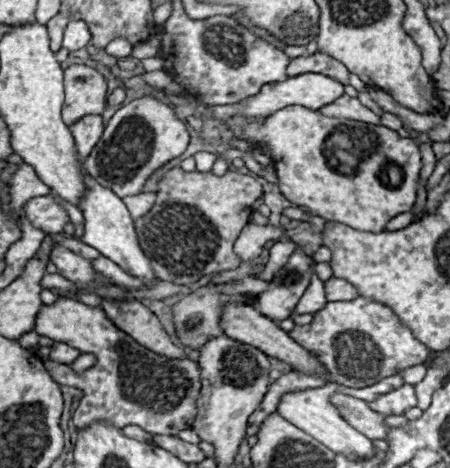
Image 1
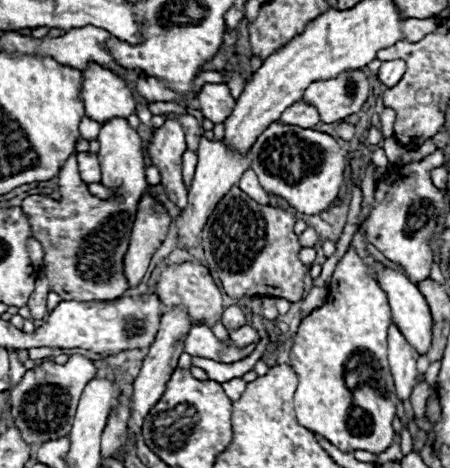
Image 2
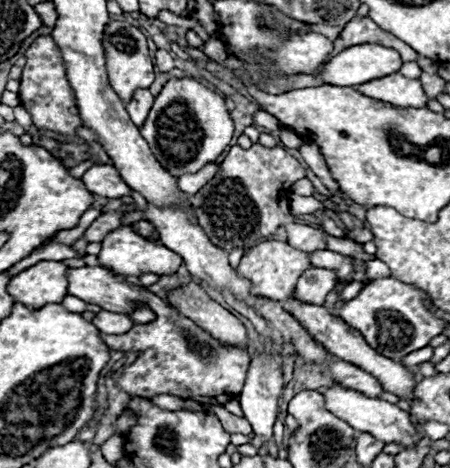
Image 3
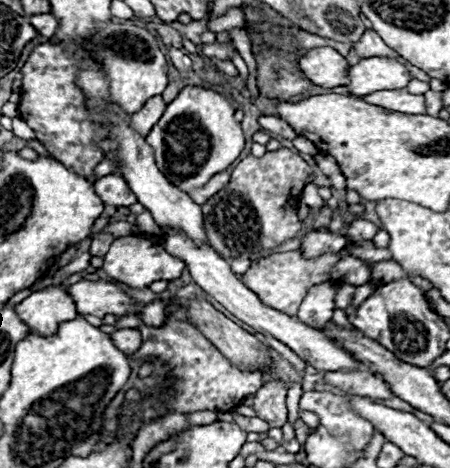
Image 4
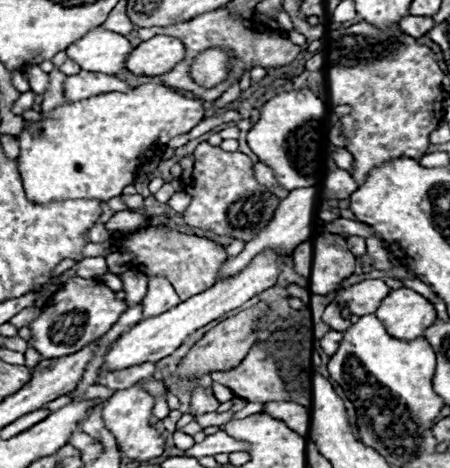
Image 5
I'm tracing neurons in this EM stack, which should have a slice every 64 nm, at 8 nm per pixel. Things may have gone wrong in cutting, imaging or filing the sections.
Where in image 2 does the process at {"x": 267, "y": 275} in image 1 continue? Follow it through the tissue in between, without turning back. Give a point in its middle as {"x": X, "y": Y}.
{"x": 246, "y": 336}

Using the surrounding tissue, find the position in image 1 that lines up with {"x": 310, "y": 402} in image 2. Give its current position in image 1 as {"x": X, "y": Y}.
{"x": 364, "y": 216}

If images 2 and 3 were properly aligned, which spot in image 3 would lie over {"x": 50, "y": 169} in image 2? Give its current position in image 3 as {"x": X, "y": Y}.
{"x": 95, "y": 354}

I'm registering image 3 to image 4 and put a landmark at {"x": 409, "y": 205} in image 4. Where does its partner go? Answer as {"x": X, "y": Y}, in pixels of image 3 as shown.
{"x": 403, "y": 217}

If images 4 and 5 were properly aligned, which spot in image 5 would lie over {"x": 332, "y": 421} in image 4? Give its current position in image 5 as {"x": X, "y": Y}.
{"x": 140, "y": 413}

